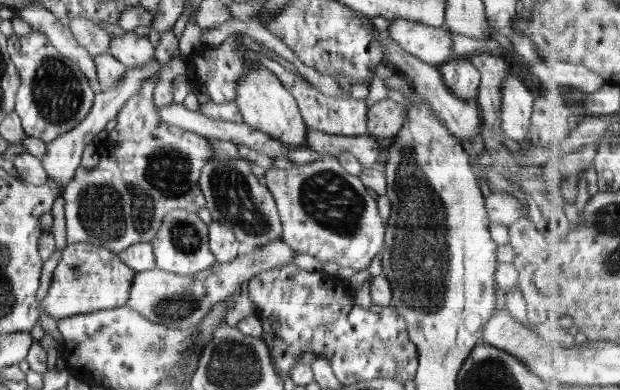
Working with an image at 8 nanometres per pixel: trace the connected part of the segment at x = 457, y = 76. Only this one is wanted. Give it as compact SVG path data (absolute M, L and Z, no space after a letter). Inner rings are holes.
M467 58L455 59L438 67L443 83L458 99L475 101L481 83L480 71Z

